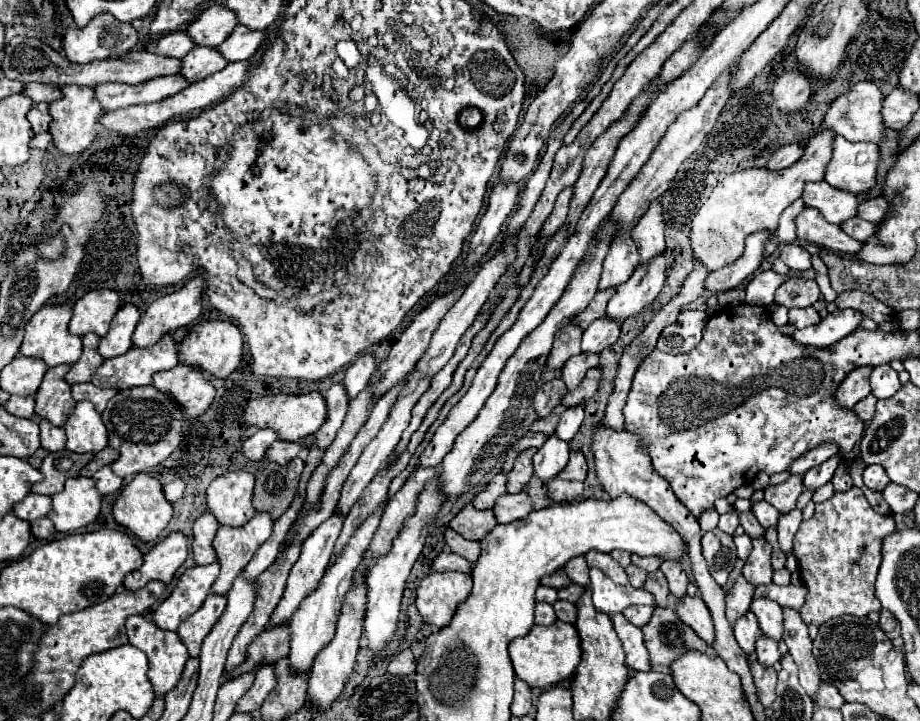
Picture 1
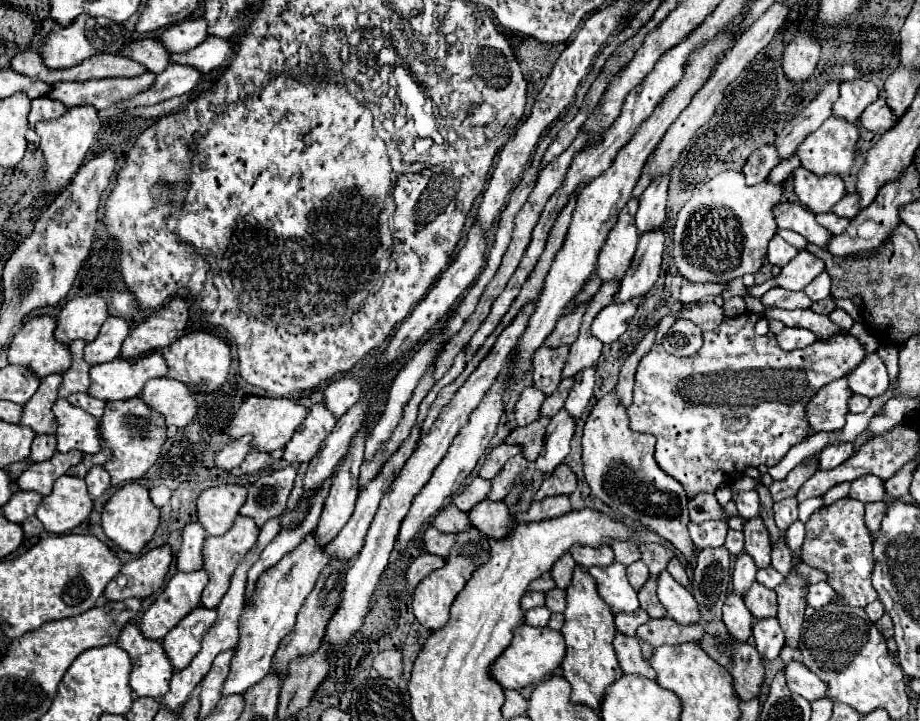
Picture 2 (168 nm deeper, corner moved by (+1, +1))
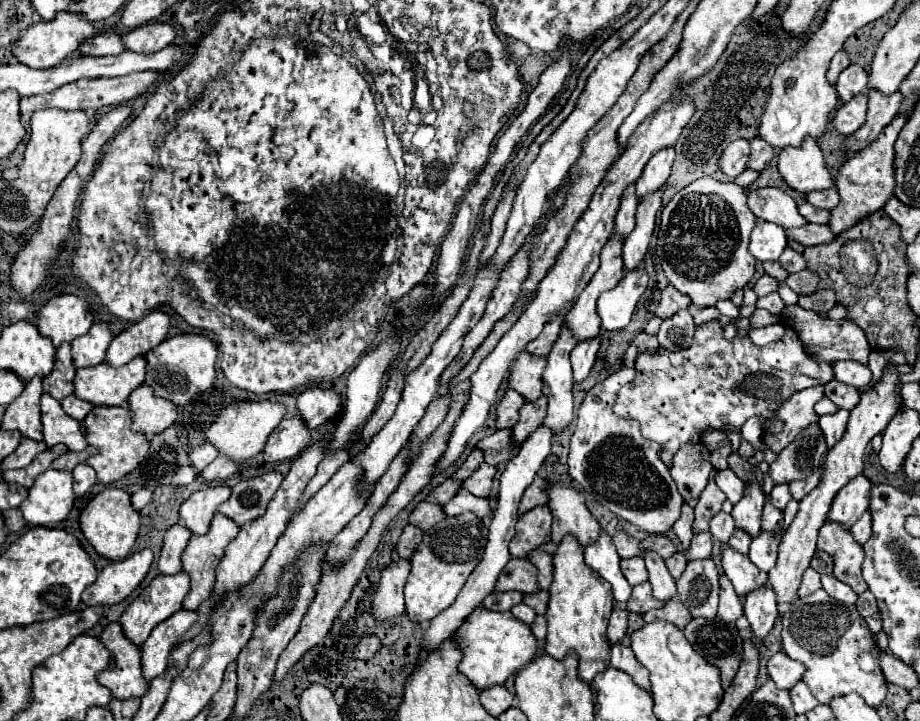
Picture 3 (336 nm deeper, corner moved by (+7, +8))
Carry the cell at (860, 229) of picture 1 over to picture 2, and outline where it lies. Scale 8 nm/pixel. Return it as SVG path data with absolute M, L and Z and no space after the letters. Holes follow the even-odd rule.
M829 212L829 214L817 214L815 220L817 220L823 228L827 228L831 234L841 234L841 232L845 232L845 228L847 228L847 224L849 224L847 218L835 216L835 214L831 214L831 212Z

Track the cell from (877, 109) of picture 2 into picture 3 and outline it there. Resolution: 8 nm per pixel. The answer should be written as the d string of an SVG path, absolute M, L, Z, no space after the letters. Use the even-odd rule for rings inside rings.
M857 95L837 109L833 123L841 135L851 135L863 127L865 119L867 119L867 95Z

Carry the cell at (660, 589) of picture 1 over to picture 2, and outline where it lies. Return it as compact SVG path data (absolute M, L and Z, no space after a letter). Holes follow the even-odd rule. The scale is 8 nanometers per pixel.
M653 578L647 580L647 584L639 590L639 602L641 608L651 616L651 618L665 618L665 608L657 600L657 582Z

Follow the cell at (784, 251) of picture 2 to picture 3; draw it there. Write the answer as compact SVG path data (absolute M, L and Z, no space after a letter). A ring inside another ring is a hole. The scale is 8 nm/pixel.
M759 223L751 233L749 251L757 261L777 261L787 247L785 229L775 223Z

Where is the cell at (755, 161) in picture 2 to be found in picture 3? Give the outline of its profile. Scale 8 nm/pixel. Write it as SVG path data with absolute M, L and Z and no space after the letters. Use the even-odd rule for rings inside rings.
M737 139L737 141L733 141L733 143L725 149L725 153L723 153L721 161L719 161L719 167L723 169L723 173L725 173L727 177L735 179L737 175L741 175L741 173L745 171L749 153L751 153L749 141Z

